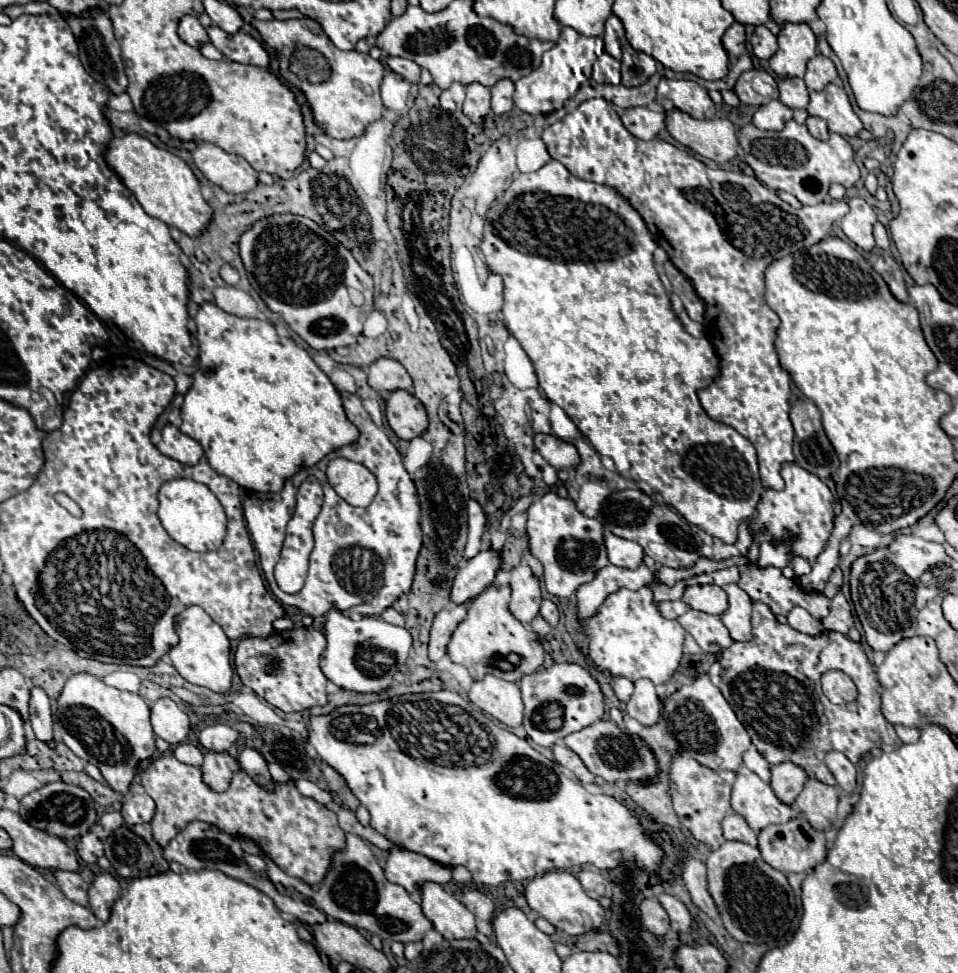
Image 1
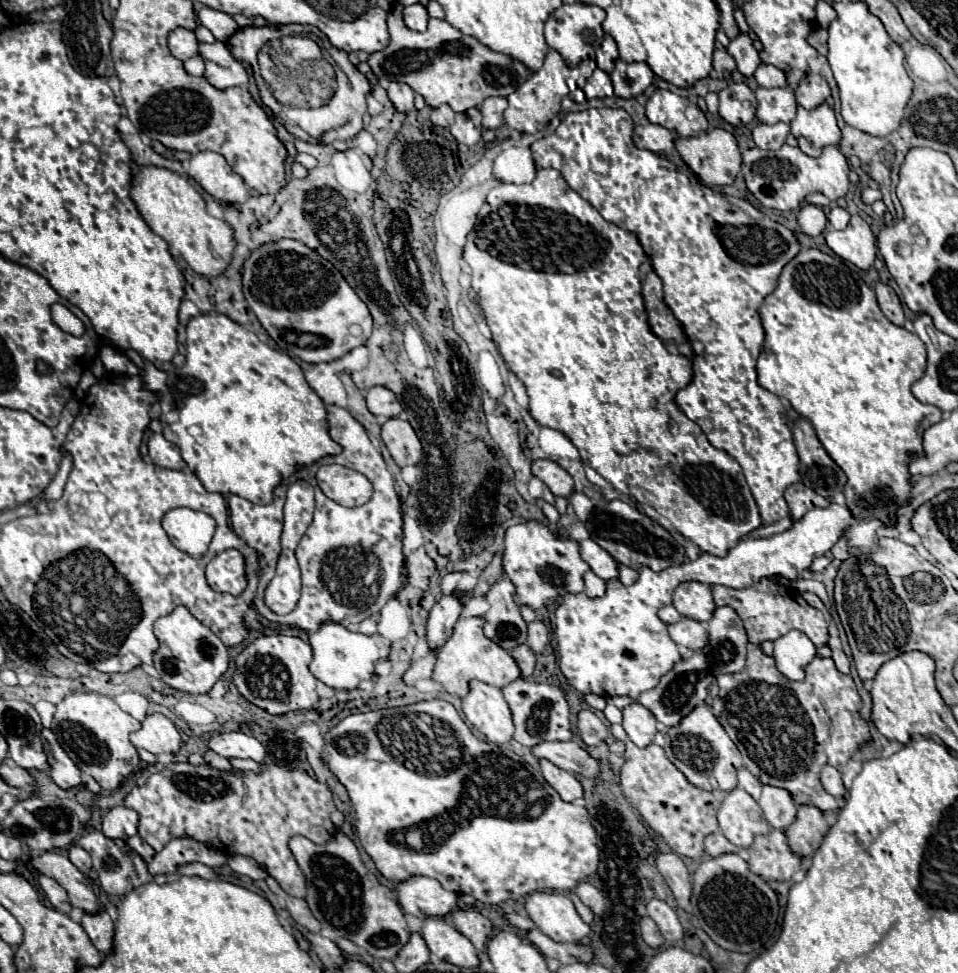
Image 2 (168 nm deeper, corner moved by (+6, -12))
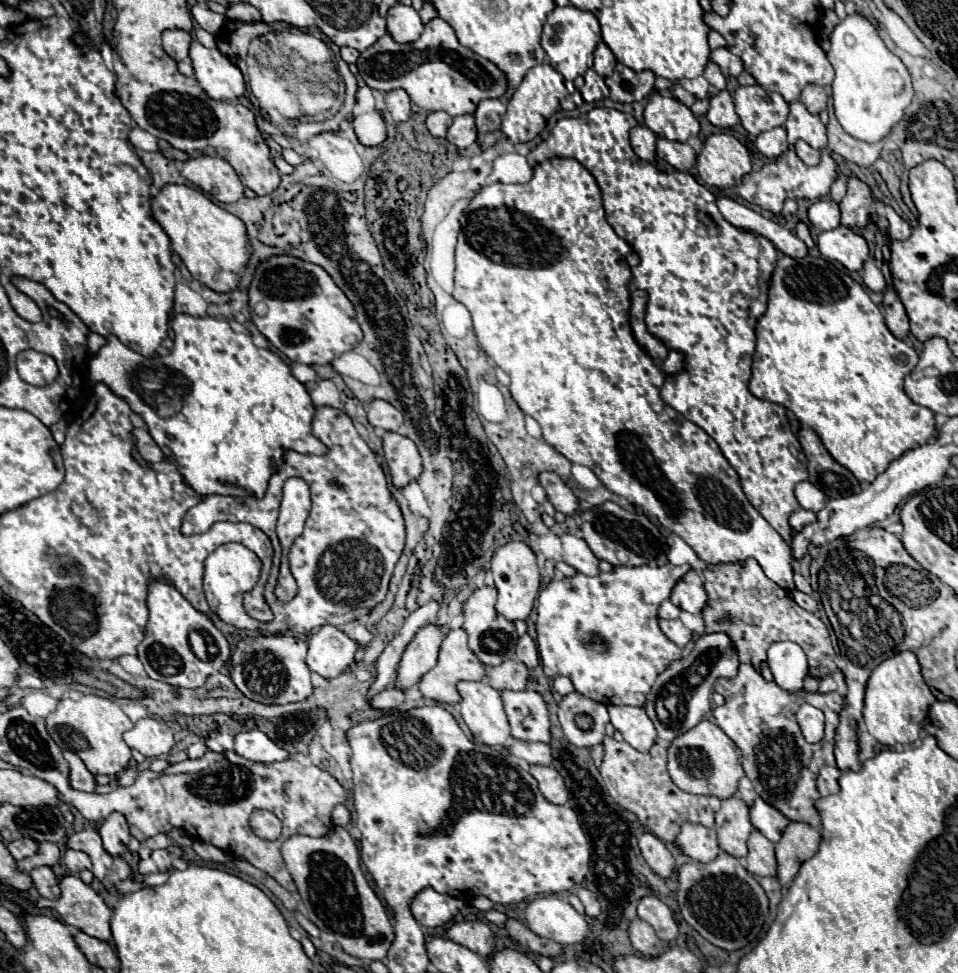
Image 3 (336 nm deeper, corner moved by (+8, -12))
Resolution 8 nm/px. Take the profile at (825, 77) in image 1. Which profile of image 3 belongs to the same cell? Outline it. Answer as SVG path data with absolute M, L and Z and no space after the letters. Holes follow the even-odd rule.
M809 84L807 88L803 88L799 100L807 106L807 110L809 110L811 114L819 114L819 112L827 106L829 92L827 92L825 88L821 88L821 86L811 86L811 84Z

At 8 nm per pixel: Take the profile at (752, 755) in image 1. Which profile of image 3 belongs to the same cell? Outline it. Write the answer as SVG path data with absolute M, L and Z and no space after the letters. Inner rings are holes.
M741 778L739 780L739 790L737 790L737 796L747 804L747 806L751 806L753 804L753 800L757 798L757 792L755 792L755 788L753 788L753 784L747 780L747 778Z

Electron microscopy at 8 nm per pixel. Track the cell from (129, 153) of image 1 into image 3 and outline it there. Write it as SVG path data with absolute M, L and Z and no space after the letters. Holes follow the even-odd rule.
M179 184L161 188L151 206L155 220L163 226L163 230L171 238L173 250L181 256L195 280L215 292L233 292L239 286L249 260L249 240L245 224L235 214L217 206L203 192Z

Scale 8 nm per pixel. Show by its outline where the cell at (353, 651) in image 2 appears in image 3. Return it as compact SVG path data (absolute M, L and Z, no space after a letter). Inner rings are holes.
M323 626L309 638L307 666L323 678L337 678L355 660L357 644L335 626Z

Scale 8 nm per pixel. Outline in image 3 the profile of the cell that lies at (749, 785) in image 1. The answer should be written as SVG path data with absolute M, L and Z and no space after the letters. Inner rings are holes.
M737 796L721 800L721 810L715 814L715 830L719 848L727 854L741 858L747 856L747 838L753 832L749 822L749 808Z

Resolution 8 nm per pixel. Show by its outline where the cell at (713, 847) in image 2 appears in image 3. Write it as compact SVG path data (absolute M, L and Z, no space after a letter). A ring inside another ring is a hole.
M691 822L681 824L679 836L675 836L673 846L681 854L685 854L697 862L711 862L721 852L721 848L717 844L715 828L707 828L707 826L691 824Z

